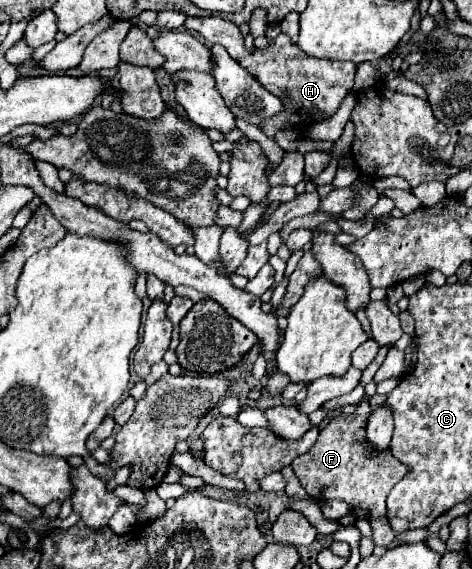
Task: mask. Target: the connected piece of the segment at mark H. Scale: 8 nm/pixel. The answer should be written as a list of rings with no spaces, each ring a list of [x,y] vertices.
[[[218,16],[188,18],[184,26],[188,30],[198,32],[210,44],[222,44],[242,68],[246,68],[256,80],[260,80],[260,84],[266,90],[270,90],[272,94],[282,98],[282,102],[284,102],[282,112],[260,122],[260,128],[266,136],[274,136],[280,130],[298,130],[300,132],[304,126],[310,126],[314,122],[334,116],[336,110],[340,108],[344,96],[350,92],[350,88],[354,84],[356,64],[308,56],[306,52],[300,52],[300,48],[296,48],[296,44],[292,44],[290,38],[284,34],[280,34],[278,38],[274,38],[270,42],[270,50],[260,50],[260,48],[248,50],[244,46],[240,28]]]

